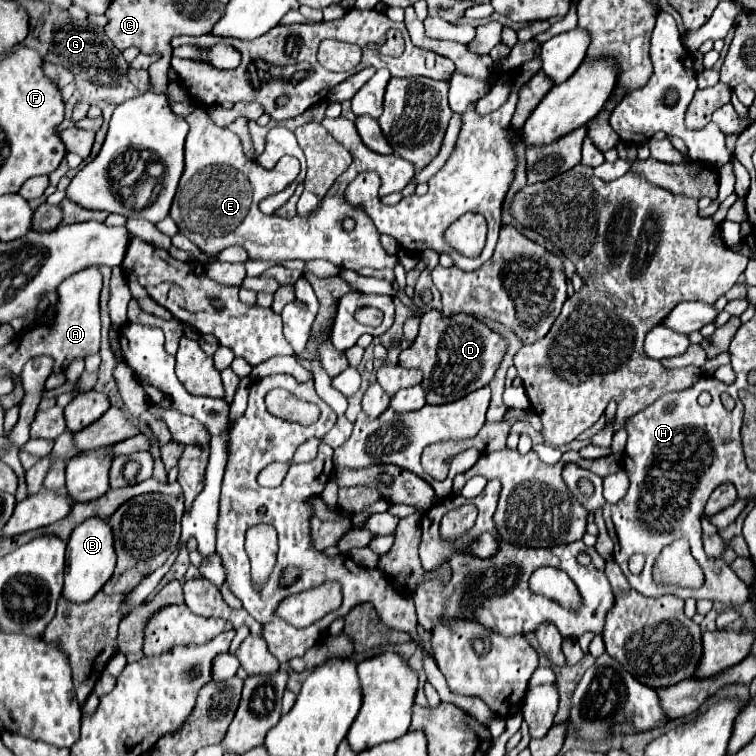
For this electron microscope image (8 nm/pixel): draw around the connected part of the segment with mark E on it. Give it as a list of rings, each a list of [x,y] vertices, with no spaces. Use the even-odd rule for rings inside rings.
[[[195,108],[185,120],[189,124],[189,134],[185,140],[185,172],[173,198],[169,216],[179,226],[179,232],[183,232],[195,246],[199,246],[201,252],[207,254],[209,262],[215,262],[221,250],[239,244],[249,252],[251,260],[281,262],[293,258],[323,258],[333,262],[341,270],[361,270],[365,266],[395,268],[397,256],[389,256],[383,250],[379,242],[379,232],[371,224],[369,216],[363,216],[363,212],[343,202],[343,190],[359,172],[375,170],[383,182],[379,197],[383,198],[391,192],[401,192],[415,174],[415,166],[411,162],[395,154],[381,156],[369,150],[359,138],[353,122],[341,120],[341,116],[333,120],[325,118],[321,124],[339,144],[343,144],[351,152],[353,164],[335,180],[335,184],[329,188],[329,192],[323,196],[321,204],[313,212],[309,212],[307,216],[293,216],[293,220],[285,220],[279,216],[261,214],[257,208],[261,198],[251,196],[251,188],[267,188],[271,180],[283,180],[283,174],[287,174],[287,158],[283,156],[277,162],[277,168],[265,170],[255,160],[249,160],[241,150],[239,138],[227,128],[215,126],[215,122],[205,110]],[[345,218],[355,220],[353,230],[343,228]]]

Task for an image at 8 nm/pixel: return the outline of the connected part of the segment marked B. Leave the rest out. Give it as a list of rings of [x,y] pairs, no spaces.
[[[87,518],[83,524],[79,524],[73,530],[67,542],[67,568],[65,568],[63,596],[79,604],[91,600],[111,578],[113,568],[115,568],[115,548],[113,548],[113,530],[109,522],[101,518]]]

